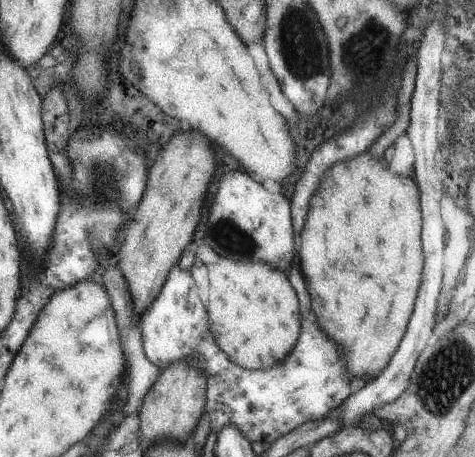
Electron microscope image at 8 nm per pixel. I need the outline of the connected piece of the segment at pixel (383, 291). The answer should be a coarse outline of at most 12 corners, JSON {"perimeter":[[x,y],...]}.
{"perimeter":[[363,151],[298,258],[350,379],[379,375],[423,267],[415,181]]}

